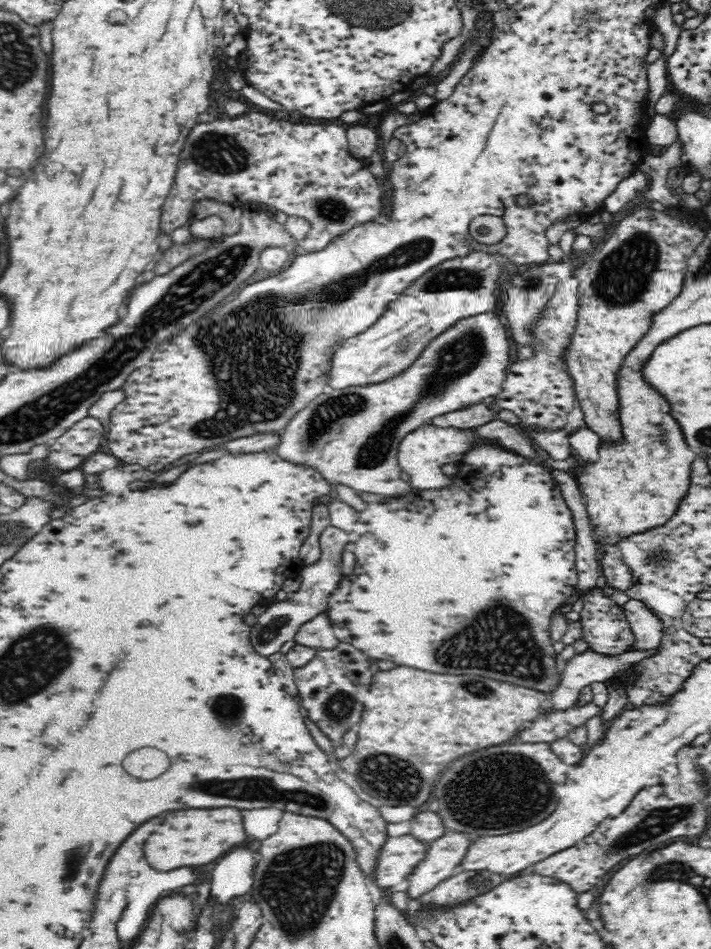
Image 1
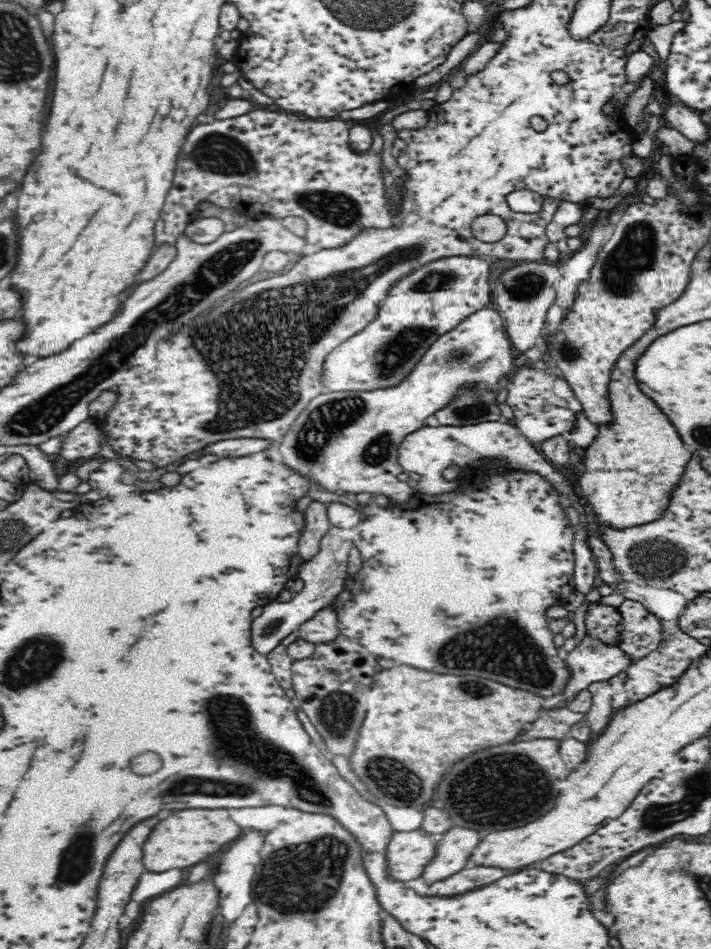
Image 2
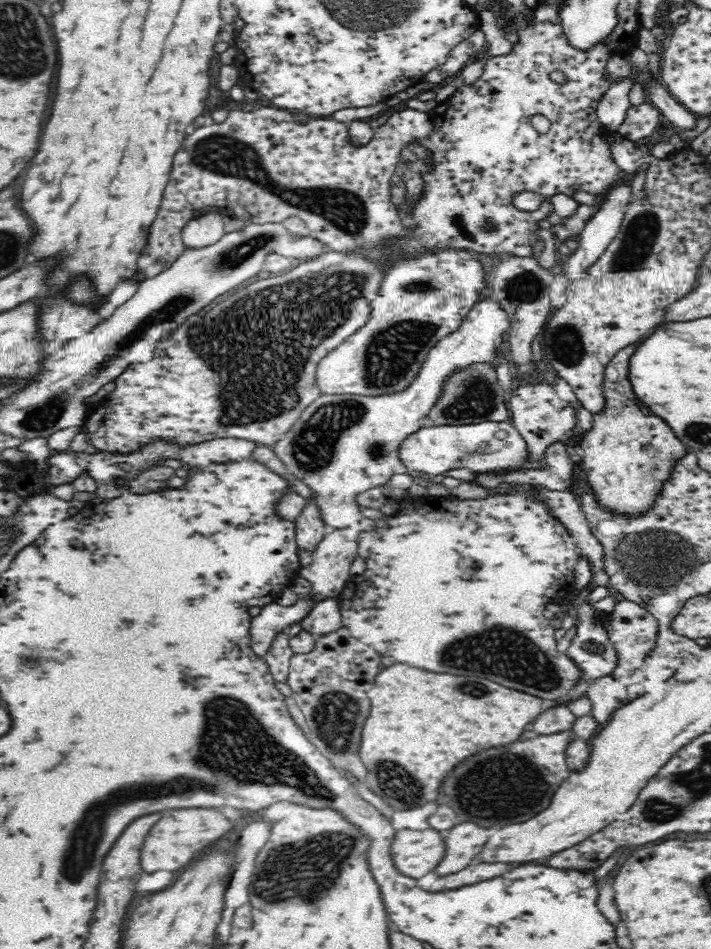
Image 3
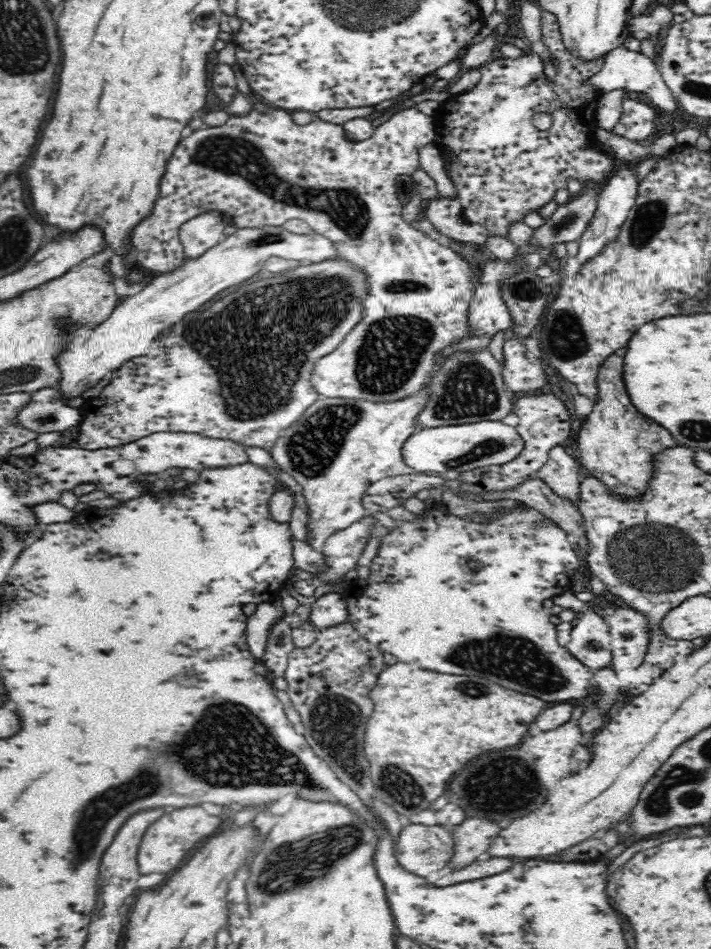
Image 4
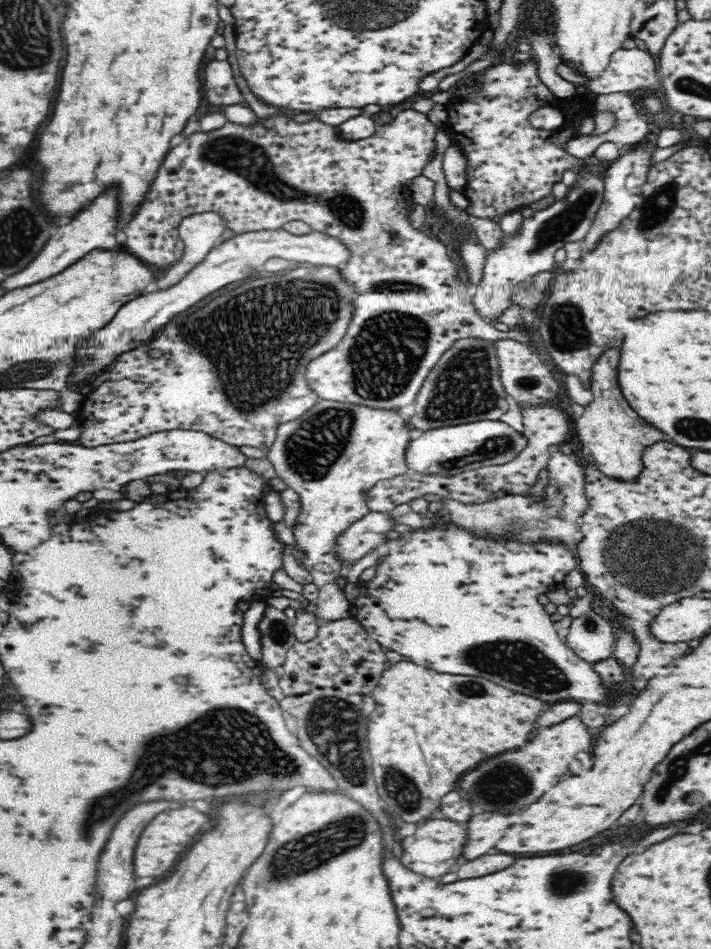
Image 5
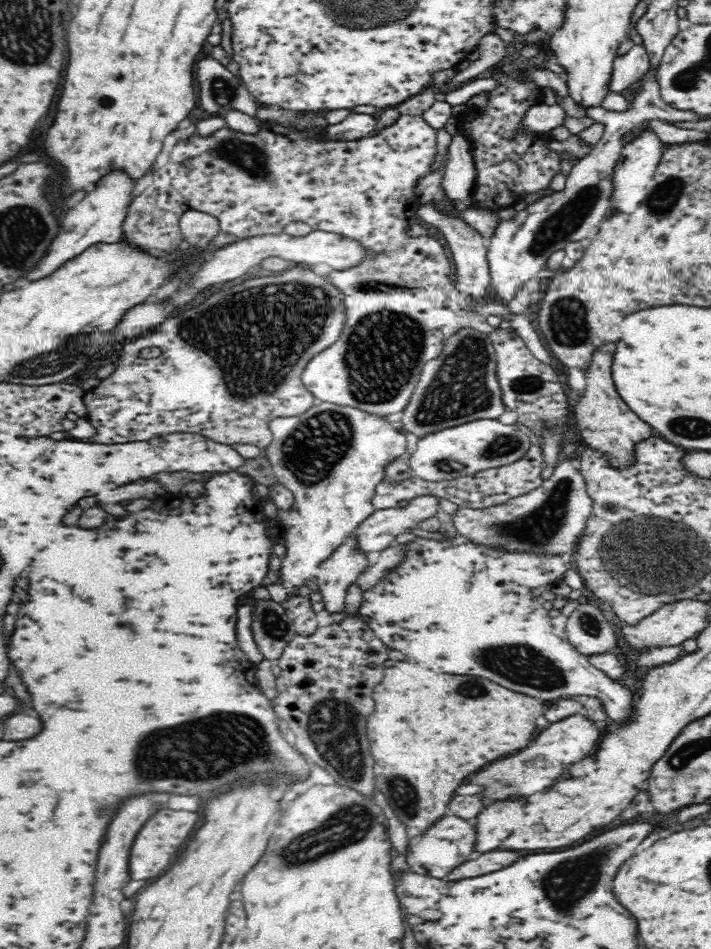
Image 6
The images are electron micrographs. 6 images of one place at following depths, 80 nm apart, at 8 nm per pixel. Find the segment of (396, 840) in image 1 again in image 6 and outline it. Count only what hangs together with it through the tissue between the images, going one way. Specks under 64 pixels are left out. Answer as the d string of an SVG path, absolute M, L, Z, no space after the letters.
M446 815L421 835L410 839L411 843L406 855L407 862L418 874L444 879L460 864L470 860L470 854L474 852L474 844L476 844L476 832L474 820L460 818L456 815Z

